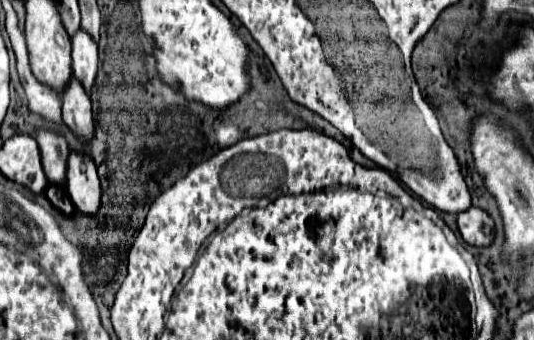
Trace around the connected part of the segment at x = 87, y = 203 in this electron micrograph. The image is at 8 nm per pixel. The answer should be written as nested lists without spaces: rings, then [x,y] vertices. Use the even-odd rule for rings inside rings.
[[[69,151],[67,193],[81,213],[95,213],[101,201],[101,187],[91,155]]]

